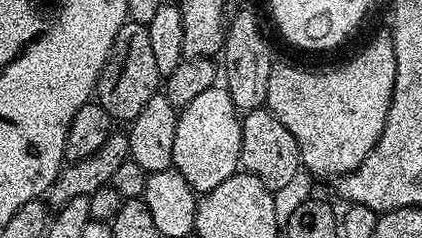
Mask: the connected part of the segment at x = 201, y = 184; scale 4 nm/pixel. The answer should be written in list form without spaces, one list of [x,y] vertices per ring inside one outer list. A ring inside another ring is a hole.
[[[215,84],[208,92],[200,92],[192,104],[181,107],[176,124],[176,140],[172,144],[173,169],[188,180],[199,195],[224,184],[228,176],[240,170],[240,111],[232,104],[232,96],[225,85]]]

